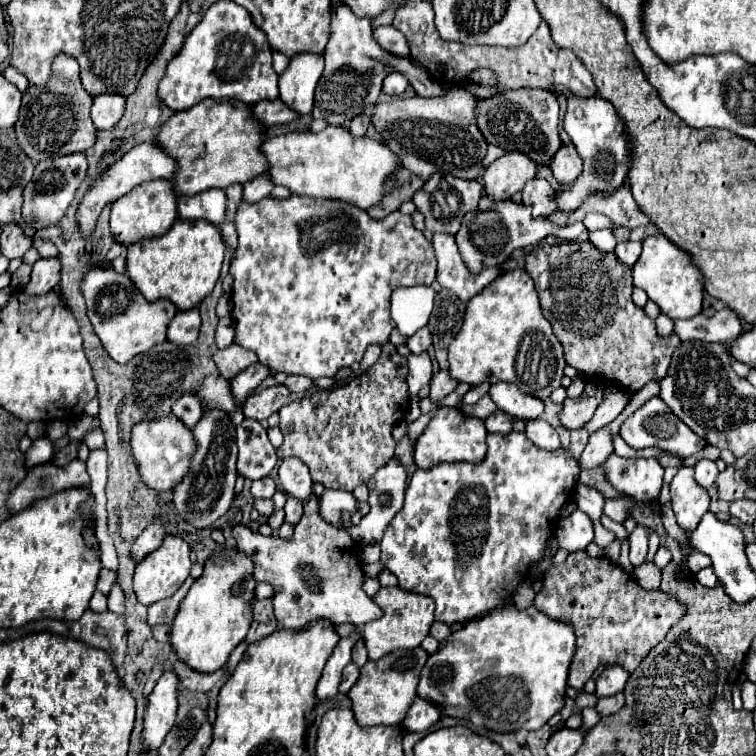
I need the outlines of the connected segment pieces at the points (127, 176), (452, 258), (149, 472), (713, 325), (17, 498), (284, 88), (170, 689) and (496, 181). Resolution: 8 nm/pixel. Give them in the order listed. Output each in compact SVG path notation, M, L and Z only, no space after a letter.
M144 142L144 144L138 144L134 146L128 154L124 154L114 166L110 166L90 188L90 192L84 196L84 200L80 202L78 206L78 222L80 222L80 228L84 234L90 234L94 230L94 224L96 224L96 218L100 214L100 210L108 204L108 202L114 202L118 200L120 196L128 194L134 186L142 184L142 182L148 182L148 180L158 180L158 178L166 178L166 180L172 180L178 170L178 162L166 154L164 148L160 148L156 142Z
M444 232L436 234L432 238L432 248L436 254L436 262L438 262L436 280L440 282L442 288L450 290L464 302L476 296L478 292L482 292L484 286L488 286L502 272L502 264L490 266L486 272L480 272L480 274L468 272L468 268L464 266L460 258L454 236L450 234L444 234Z
M176 416L142 420L132 428L132 456L138 462L144 482L154 490L172 490L180 478L188 472L192 464L192 454L196 452L196 438L192 430Z
M730 308L716 312L714 316L698 314L688 320L674 320L676 334L680 340L704 340L704 342L722 342L730 344L742 334L742 322Z
M78 458L68 462L66 466L56 466L54 462L46 462L26 470L24 480L10 492L8 510L24 510L24 506L32 504L36 498L46 498L66 488L90 484L90 476L86 472L86 464Z
M296 54L290 58L284 74L278 76L280 98L300 114L312 112L316 82L324 70L324 58L318 54Z
M164 670L158 684L154 686L152 694L148 696L148 706L144 714L144 730L142 730L142 744L148 750L158 750L164 736L170 732L176 710L178 710L178 694L180 682L176 678L174 670Z
M508 152L484 170L480 180L484 186L484 196L492 200L508 200L536 176L536 170L538 166L528 156Z

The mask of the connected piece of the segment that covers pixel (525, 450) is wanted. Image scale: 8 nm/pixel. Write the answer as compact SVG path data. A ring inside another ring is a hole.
M510 432L510 434L488 434L486 438L488 442L488 454L482 462L478 464L440 464L434 466L430 470L416 470L408 482L408 490L406 490L406 502L402 506L402 510L396 514L396 518L388 524L388 528L384 530L384 536L380 540L380 548L382 548L382 556L380 562L384 564L384 568L388 568L396 578L398 578L398 586L402 590L408 592L420 592L430 596L436 602L436 610L434 616L438 622L444 624L454 624L454 622L466 622L466 620L474 620L480 618L484 614L488 614L490 610L498 608L524 580L526 570L530 572L530 566L536 564L538 560L544 558L546 552L546 544L548 538L554 536L554 528L556 528L556 518L558 512L562 508L562 504L568 500L568 494L572 490L572 486L578 482L578 462L572 458L570 450L558 448L554 452L550 450L540 450L536 448L524 432Z

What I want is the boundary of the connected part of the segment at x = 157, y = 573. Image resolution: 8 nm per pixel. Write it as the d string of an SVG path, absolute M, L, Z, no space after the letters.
M166 534L160 550L154 550L152 554L148 554L148 558L144 558L144 562L136 564L134 592L136 592L138 600L144 606L150 606L158 600L164 600L164 598L172 596L182 586L182 582L188 578L190 566L192 566L192 562L190 562L190 544L182 536Z

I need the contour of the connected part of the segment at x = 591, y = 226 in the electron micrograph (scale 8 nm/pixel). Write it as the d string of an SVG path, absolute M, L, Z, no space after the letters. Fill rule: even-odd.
M589 213L583 219L584 225L587 225L589 232L594 232L602 228L618 228L608 217L599 213Z

